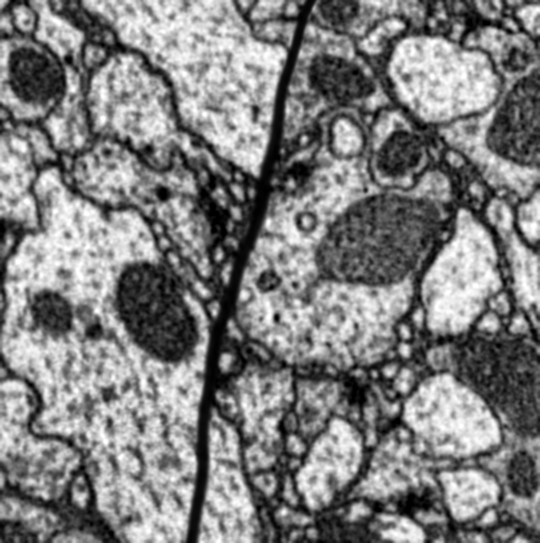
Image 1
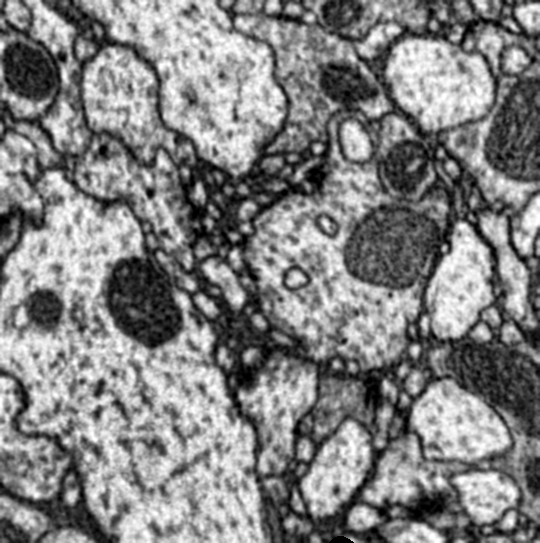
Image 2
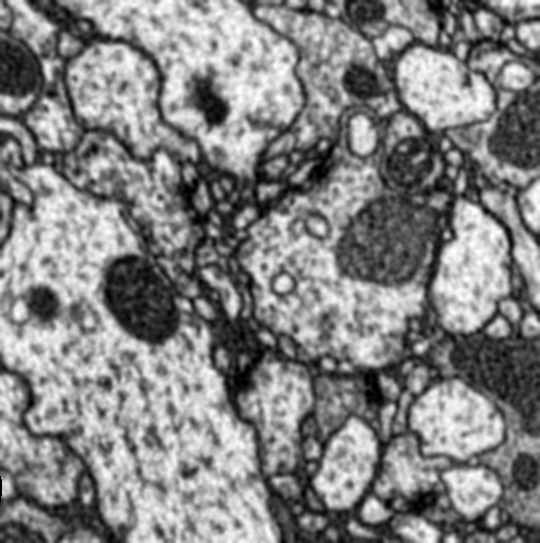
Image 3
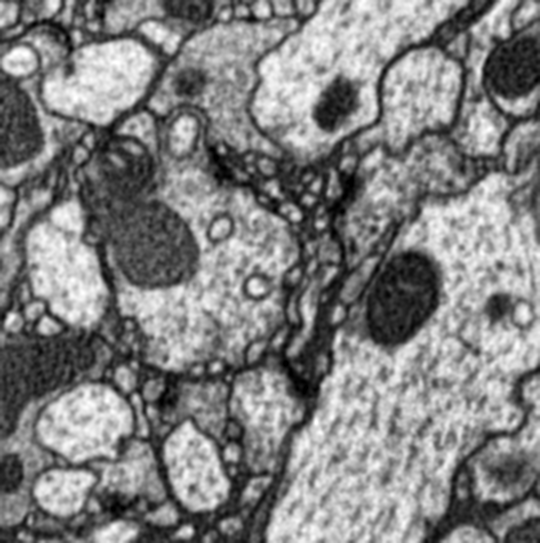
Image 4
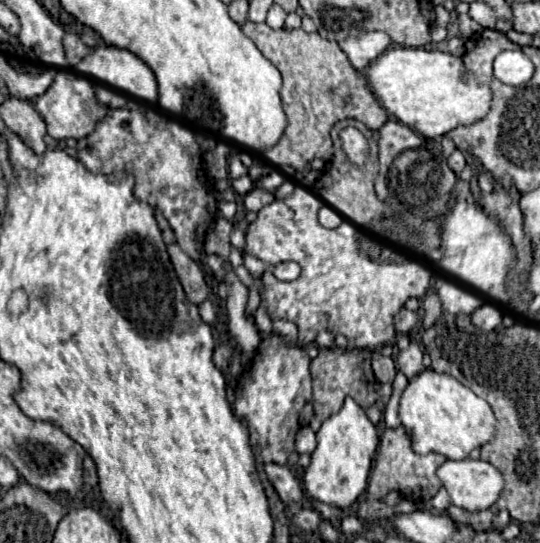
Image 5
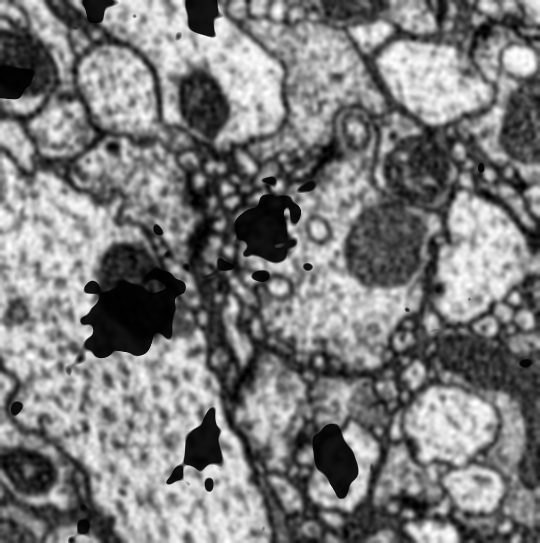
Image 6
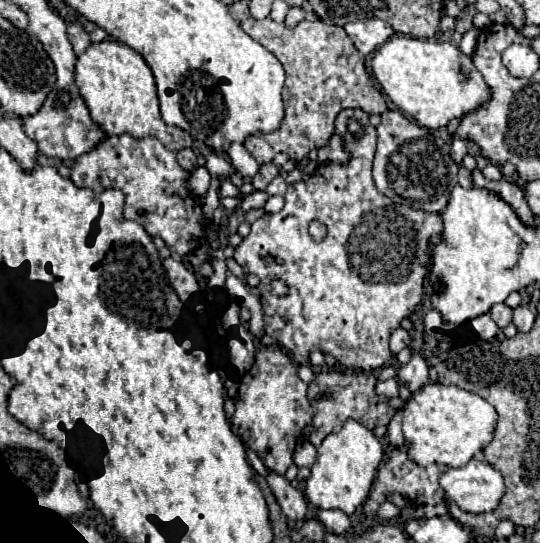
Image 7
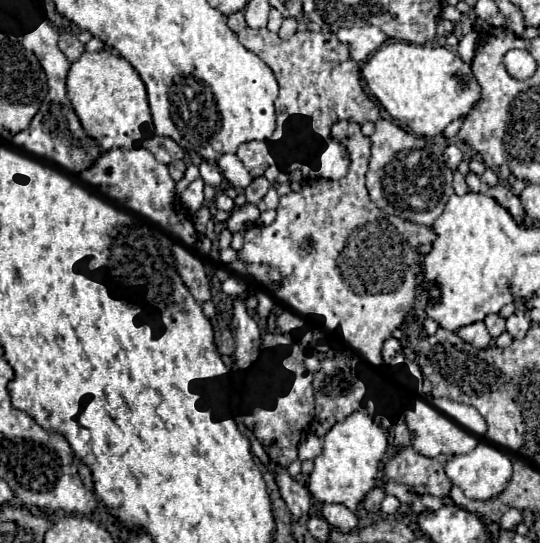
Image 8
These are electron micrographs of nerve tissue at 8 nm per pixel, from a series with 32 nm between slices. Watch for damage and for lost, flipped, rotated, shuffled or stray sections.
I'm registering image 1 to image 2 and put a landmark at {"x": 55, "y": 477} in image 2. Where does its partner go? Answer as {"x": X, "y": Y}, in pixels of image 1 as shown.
{"x": 65, "y": 478}

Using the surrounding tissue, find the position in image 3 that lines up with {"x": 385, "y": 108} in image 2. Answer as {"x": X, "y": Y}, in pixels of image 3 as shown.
{"x": 396, "y": 107}

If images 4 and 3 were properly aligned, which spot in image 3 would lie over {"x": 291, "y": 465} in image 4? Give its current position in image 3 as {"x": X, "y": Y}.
{"x": 251, "y": 465}

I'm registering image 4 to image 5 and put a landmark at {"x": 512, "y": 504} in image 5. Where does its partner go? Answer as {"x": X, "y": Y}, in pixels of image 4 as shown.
{"x": 22, "y": 510}

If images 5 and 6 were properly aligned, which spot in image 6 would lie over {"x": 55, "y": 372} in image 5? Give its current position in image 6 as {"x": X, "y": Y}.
{"x": 54, "y": 382}

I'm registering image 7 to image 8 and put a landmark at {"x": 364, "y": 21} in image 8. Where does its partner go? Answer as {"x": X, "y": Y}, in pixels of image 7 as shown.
{"x": 368, "y": 15}

